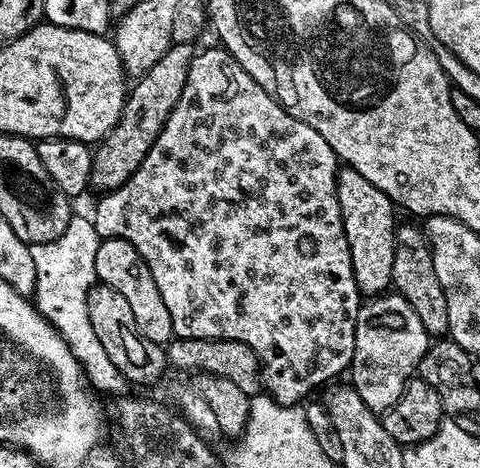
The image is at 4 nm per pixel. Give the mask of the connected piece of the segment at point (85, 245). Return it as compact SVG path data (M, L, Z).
M75 214L71 216L61 236L48 243L31 245L30 254L36 268L36 287L32 295L35 308L65 339L70 353L79 361L87 380L99 392L108 391L116 395L127 390L127 379L108 359L88 316L87 291L98 281L95 259L101 240L92 219Z

